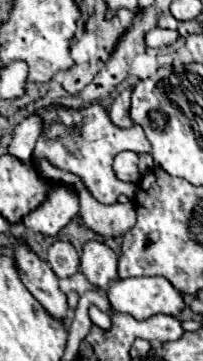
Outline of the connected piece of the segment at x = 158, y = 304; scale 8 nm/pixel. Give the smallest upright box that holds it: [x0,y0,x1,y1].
[107,276,185,320]

